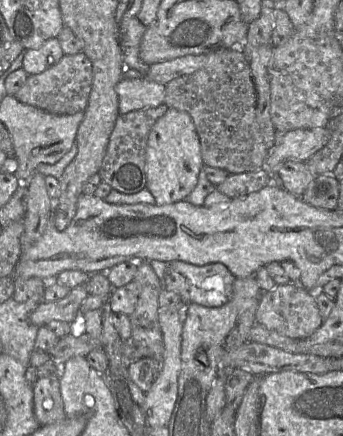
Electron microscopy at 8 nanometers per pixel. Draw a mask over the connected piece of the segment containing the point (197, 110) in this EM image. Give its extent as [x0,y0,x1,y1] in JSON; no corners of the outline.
[164,46,270,174]

